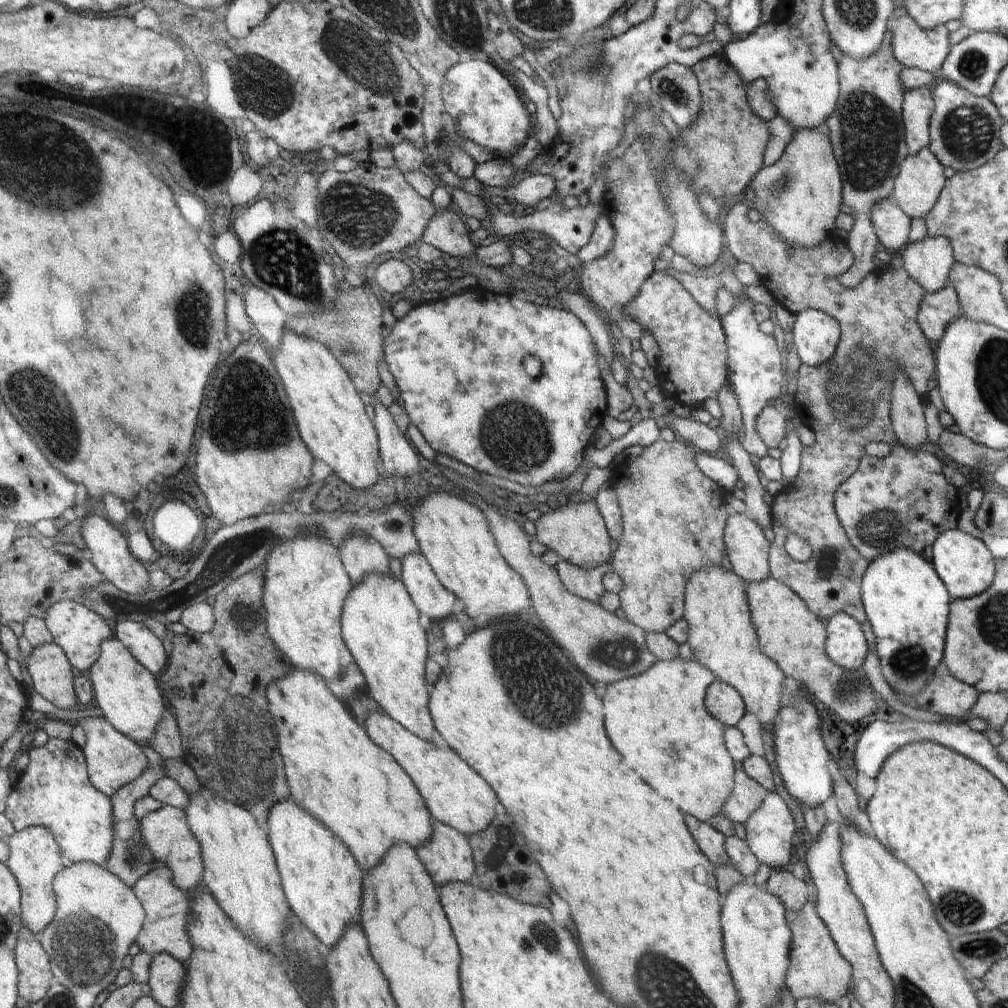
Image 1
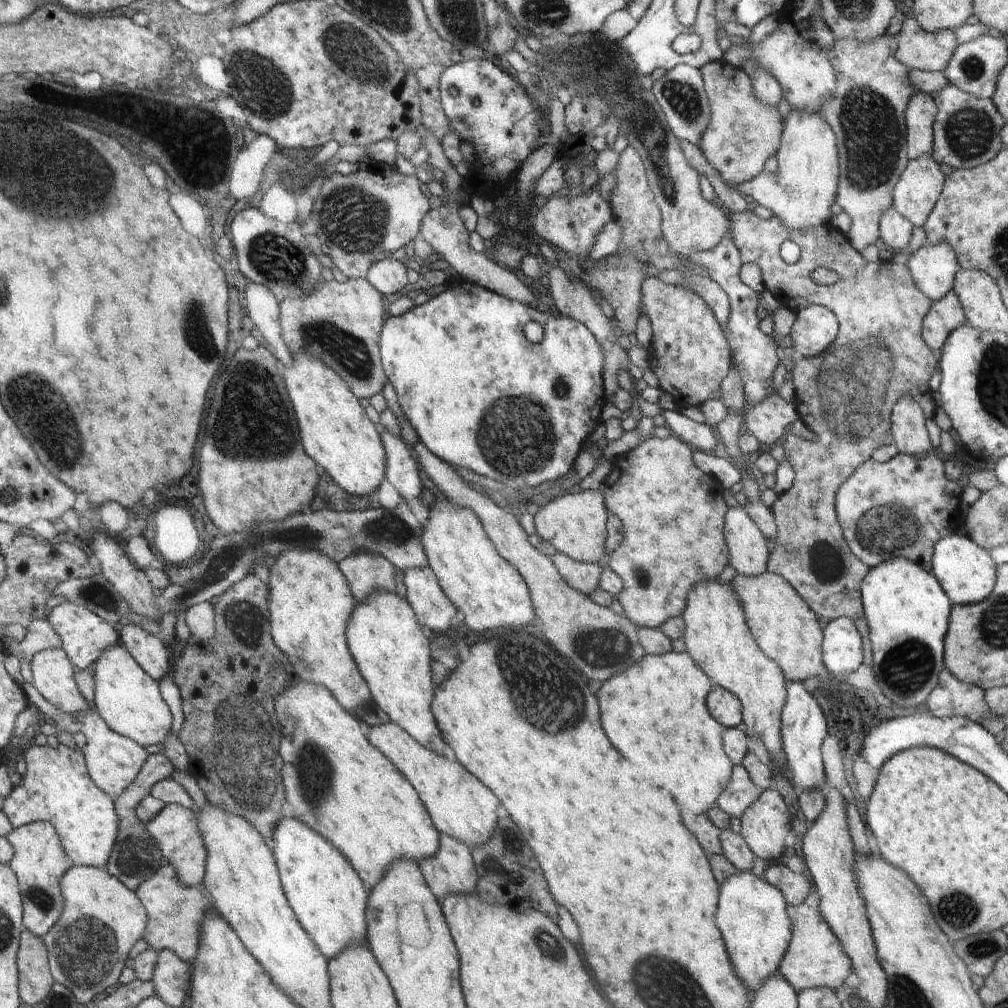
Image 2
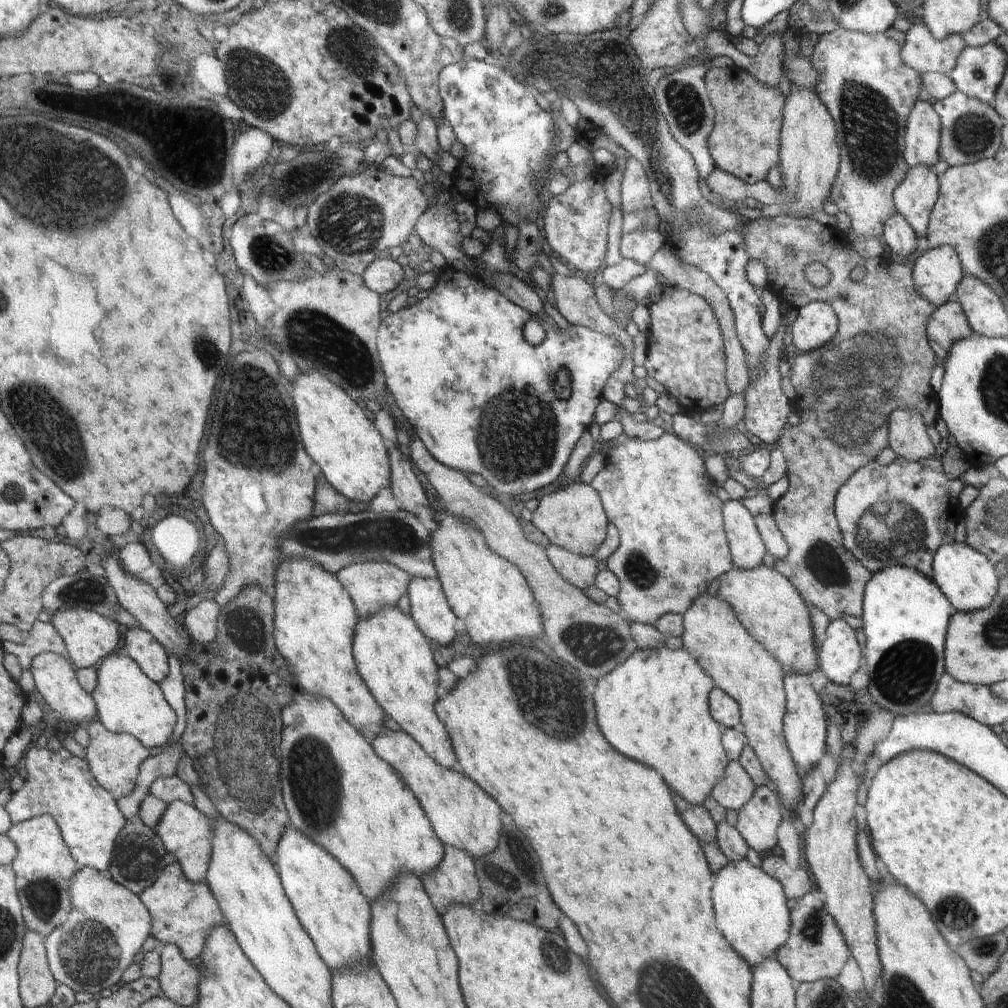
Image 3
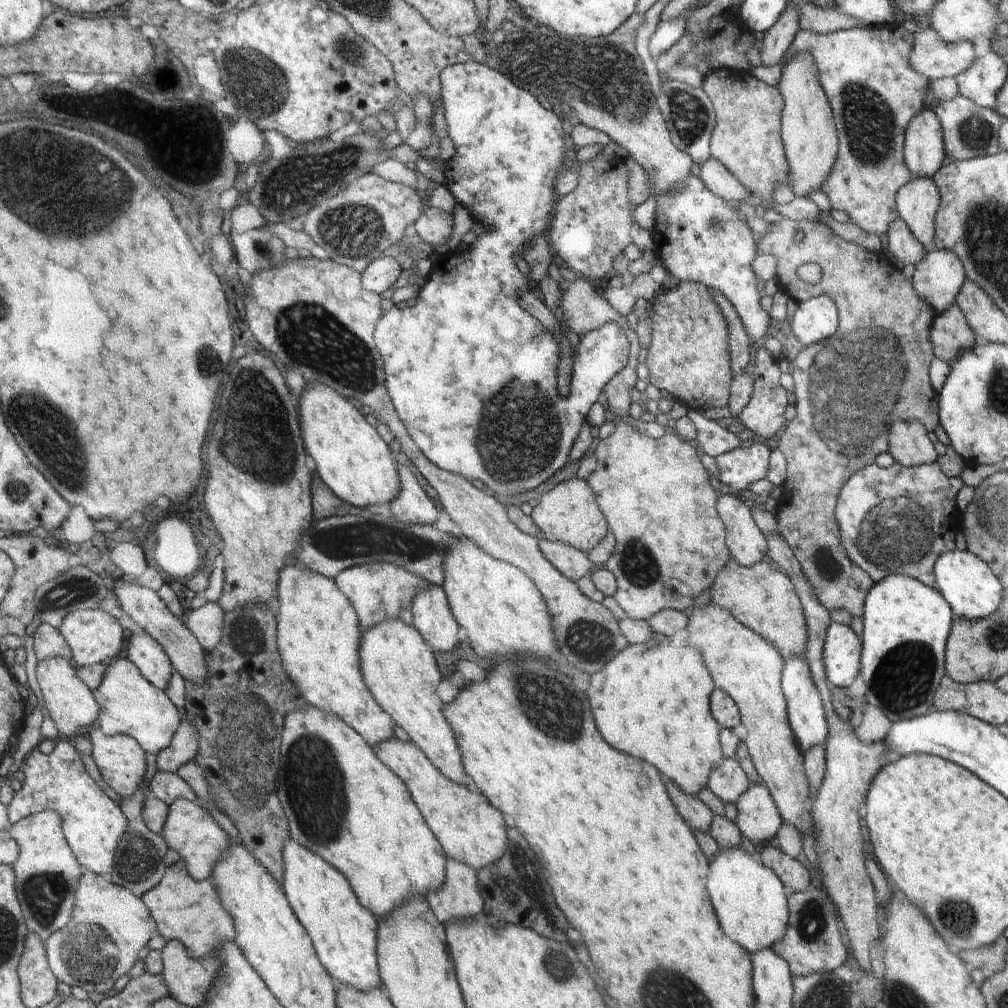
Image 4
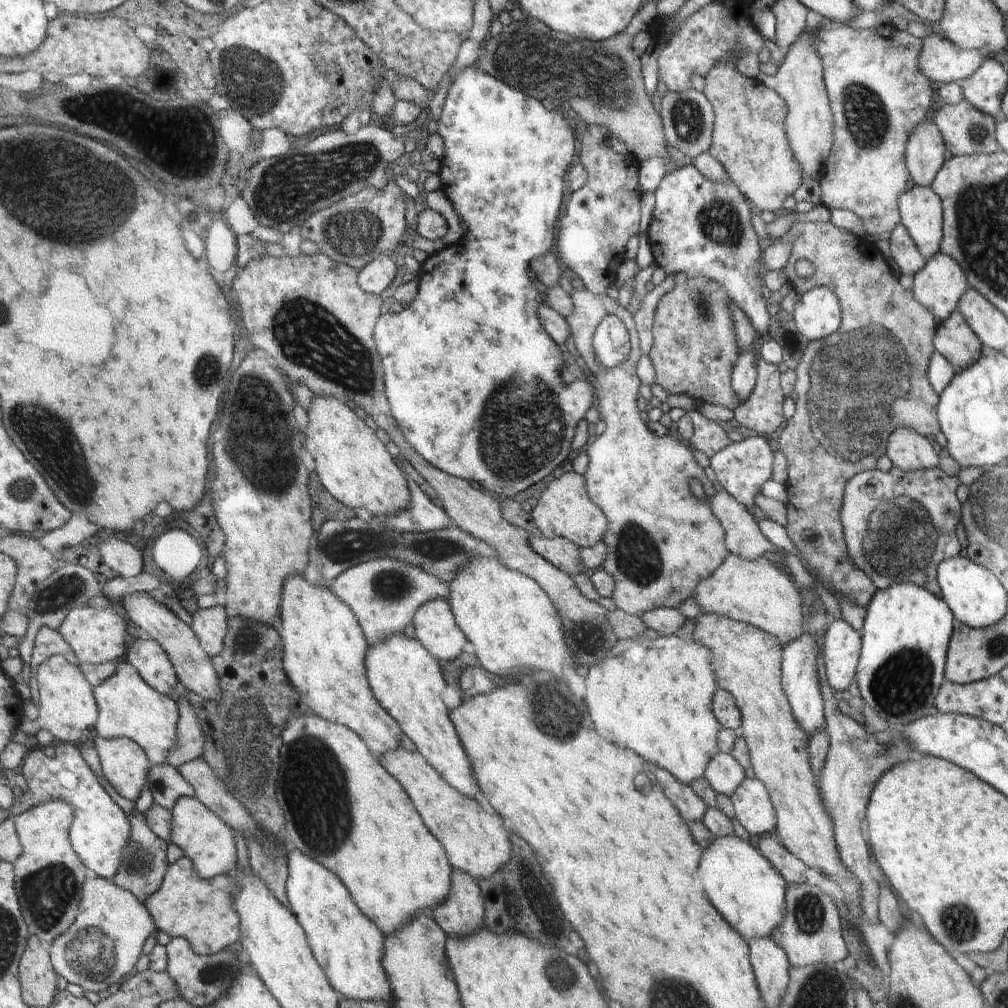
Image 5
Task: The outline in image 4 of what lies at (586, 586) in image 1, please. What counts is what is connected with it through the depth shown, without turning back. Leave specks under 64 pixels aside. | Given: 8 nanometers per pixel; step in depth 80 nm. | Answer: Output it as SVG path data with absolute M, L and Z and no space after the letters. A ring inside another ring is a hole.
M542 540L542 548L546 548L546 556L550 556L554 564L558 564L558 572L566 572L566 576L570 576L570 580L574 580L574 583L577 584L578 580L592 574L593 562L586 553L574 546L564 542Z

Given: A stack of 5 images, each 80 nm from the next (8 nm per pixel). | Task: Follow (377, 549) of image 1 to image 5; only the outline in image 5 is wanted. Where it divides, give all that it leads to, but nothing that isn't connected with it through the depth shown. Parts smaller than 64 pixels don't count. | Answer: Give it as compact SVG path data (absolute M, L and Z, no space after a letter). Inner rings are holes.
M376 558L358 564L342 572L332 581L334 596L338 596L352 610L360 622L369 646L384 644L390 636L402 634L407 626L415 622L417 612L430 600L449 600L451 586L448 582L398 558Z

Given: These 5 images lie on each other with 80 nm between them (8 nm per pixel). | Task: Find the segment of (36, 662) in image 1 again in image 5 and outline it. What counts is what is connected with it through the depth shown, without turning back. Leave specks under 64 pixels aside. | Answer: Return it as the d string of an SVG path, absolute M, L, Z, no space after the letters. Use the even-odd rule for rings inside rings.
M55 655L40 666L37 674L41 692L38 707L40 715L37 721L41 729L49 731L54 736L55 743L74 744L78 738L82 738L84 730L94 726L96 716L99 716L100 710L96 708L92 686L78 668L79 666L72 666L64 656Z

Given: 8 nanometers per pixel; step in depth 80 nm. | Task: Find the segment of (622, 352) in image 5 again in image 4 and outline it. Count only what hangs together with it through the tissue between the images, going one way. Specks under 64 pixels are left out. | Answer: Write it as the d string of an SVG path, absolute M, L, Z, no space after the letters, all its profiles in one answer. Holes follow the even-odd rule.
M472 58L460 61L447 67L442 72L442 104L445 110L446 124L448 128L448 137L454 142L455 155L446 162L443 167L446 183L444 186L456 198L456 202L460 206L464 206L470 213L476 224L480 224L481 228L484 222L488 226L492 226L494 230L490 232L488 226L486 230L477 239L471 242L470 248L460 250L453 255L443 255L438 259L433 259L433 268L427 275L427 280L420 289L418 294L418 302L414 306L414 310L399 310L393 308L382 316L382 324L378 324L378 332L374 332L374 336L378 336L378 348L382 348L382 356L386 356L386 388L390 388L390 396L394 396L394 408L398 408L398 412L402 412L402 420L406 420L406 424L410 424L410 432L414 432L414 440L418 440L418 448L422 448L422 452L426 452L424 456L437 466L438 469L446 470L458 474L458 476L466 477L469 481L478 479L484 482L486 486L494 492L494 495L502 494L522 494L526 490L534 490L538 488L542 482L546 482L554 472L558 472L570 454L570 448L586 420L586 414L590 410L590 406L598 400L598 386L605 388L614 376L618 375L629 362L629 341L624 328L618 322L606 322L596 330L588 332L584 338L580 340L578 346L578 354L574 353L573 375L570 384L570 394L564 398L558 394L558 384L556 384L556 368L558 368L558 360L560 360L560 346L554 340L555 336L542 328L541 322L536 318L532 318L528 312L524 312L516 302L516 292L522 288L526 290L526 278L518 272L512 256L514 252L522 258L522 246L528 242L528 238L536 240L536 236L548 226L550 214L554 210L554 178L556 172L564 166L562 158L564 152L568 148L568 144L564 142L564 134L562 134L562 124L558 120L556 114L540 108L540 104L536 102L536 98L532 94L528 94L526 90L522 90L520 86L512 84L506 76L500 74L496 70L492 70L487 65L478 64ZM590 336L602 336L602 368L598 366L596 372L586 372L582 378L578 376L578 356L582 356L582 344L590 344Z

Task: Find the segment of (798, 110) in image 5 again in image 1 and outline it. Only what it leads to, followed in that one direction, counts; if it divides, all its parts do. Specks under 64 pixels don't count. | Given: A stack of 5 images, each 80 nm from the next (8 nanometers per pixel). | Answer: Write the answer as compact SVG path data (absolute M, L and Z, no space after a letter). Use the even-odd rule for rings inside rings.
M794 128L794 136L786 144L782 157L776 164L762 167L750 188L754 190L754 201L749 207L758 210L762 214L761 221L770 222L770 226L776 228L778 236L789 247L795 250L798 246L814 248L816 244L822 244L835 232L842 204L841 170L834 153L833 140L826 128Z

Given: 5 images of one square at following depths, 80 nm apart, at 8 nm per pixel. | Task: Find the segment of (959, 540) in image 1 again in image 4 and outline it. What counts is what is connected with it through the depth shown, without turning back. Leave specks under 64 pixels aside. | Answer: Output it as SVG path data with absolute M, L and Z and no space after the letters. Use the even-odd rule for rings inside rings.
M950 550L945 555L938 556L934 567L937 589L952 606L954 613L962 620L984 620L988 616L994 616L998 612L1004 588L997 576L978 556L970 554L968 550Z

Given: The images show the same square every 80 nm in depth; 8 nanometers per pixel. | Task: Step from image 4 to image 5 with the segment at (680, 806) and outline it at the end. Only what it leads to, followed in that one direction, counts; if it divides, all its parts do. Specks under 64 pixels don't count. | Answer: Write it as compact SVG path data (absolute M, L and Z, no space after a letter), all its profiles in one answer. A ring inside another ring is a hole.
M656 768L654 778L658 784L662 784L662 788L666 788L666 796L674 800L674 806L680 810L681 817L686 822L702 821L708 806L697 796L691 784L684 784L672 773L660 768Z

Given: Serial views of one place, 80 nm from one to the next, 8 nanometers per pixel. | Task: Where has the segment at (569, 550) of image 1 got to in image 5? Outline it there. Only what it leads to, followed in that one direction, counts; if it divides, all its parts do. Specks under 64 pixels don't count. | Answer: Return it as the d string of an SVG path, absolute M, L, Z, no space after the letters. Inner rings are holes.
M575 471L566 472L548 483L538 500L538 505L533 508L530 515L544 537L566 538L580 550L601 543L604 532L607 532L606 524L609 524L606 522L604 512L589 497L585 477Z

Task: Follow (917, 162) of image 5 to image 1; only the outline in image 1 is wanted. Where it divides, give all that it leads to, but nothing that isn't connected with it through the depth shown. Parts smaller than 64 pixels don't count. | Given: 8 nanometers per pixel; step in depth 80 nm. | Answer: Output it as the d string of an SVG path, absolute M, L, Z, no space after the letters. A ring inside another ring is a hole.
M914 88L906 91L903 108L905 141L908 142L909 154L918 154L929 148L931 143L930 123L936 102L932 100L932 92L928 88Z

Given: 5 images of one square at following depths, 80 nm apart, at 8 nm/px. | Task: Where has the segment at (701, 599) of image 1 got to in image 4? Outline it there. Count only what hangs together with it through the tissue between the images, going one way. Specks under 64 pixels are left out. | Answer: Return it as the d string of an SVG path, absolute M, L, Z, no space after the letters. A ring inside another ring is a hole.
M712 603L695 607L694 611L688 614L686 630L688 630L686 642L704 654L716 688L728 693L740 709L742 725L748 733L745 744L749 748L750 757L753 758L754 768L757 768L757 772L762 777L762 784L769 789L773 801L776 802L783 824L792 824L800 831L800 836L809 834L816 840L818 826L814 824L814 814L812 810L809 811L809 815L806 814L806 806L812 798L813 790L810 789L809 777L806 776L804 756L798 750L798 744L794 740L794 730L790 726L788 702L785 700L784 690L781 689L784 662L778 648L758 632L742 625L726 608L720 608Z

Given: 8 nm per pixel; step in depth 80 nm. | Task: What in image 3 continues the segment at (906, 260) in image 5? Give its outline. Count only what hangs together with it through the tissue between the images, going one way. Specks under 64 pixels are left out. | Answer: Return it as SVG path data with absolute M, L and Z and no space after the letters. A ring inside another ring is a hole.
M899 213L887 221L882 241L887 246L887 252L892 252L903 260L912 260L918 255L917 234Z

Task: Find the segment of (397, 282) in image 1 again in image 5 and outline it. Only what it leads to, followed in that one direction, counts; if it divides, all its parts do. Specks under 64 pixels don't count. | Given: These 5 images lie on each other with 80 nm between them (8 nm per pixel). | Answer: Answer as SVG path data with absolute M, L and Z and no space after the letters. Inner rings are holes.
M383 253L358 272L358 285L365 292L380 295L390 286L394 276L396 276L396 266L393 260Z

